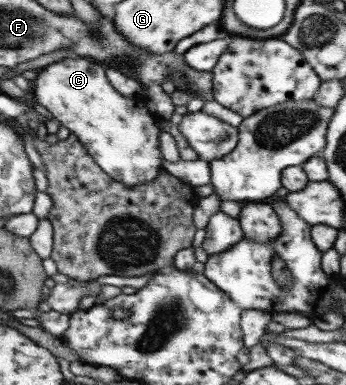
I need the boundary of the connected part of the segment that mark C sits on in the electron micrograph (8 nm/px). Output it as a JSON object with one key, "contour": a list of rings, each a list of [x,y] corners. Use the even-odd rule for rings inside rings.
{"contour":[[[66,57],[37,71],[33,94],[39,105],[82,141],[113,179],[127,187],[151,182],[164,165],[157,149],[159,129],[144,100],[117,93],[117,88],[108,80],[107,71],[93,60]]]}

